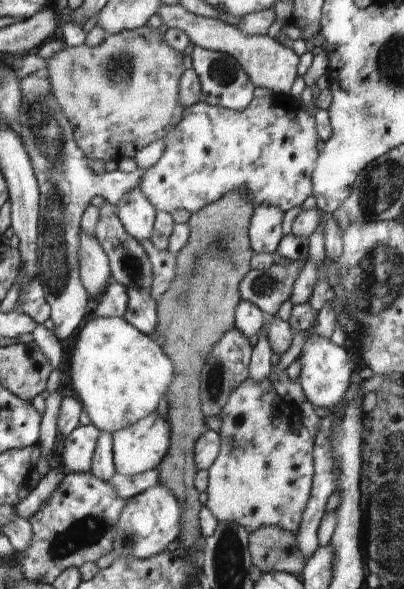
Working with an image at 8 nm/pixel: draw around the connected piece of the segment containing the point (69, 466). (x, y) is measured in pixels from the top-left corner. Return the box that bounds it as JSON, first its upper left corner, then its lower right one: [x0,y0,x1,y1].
[61,424,101,473]

